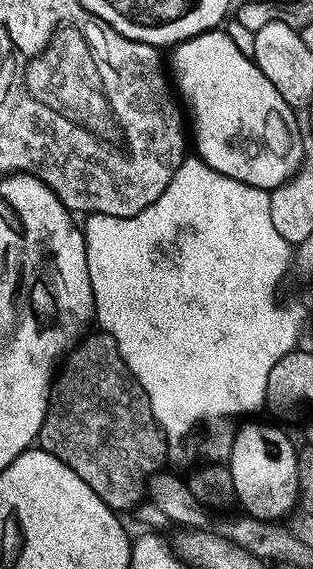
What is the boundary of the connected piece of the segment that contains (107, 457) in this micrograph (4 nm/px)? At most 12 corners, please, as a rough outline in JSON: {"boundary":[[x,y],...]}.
{"boundary":[[115,338],[64,357],[36,443],[114,512],[146,499],[165,431]]}

